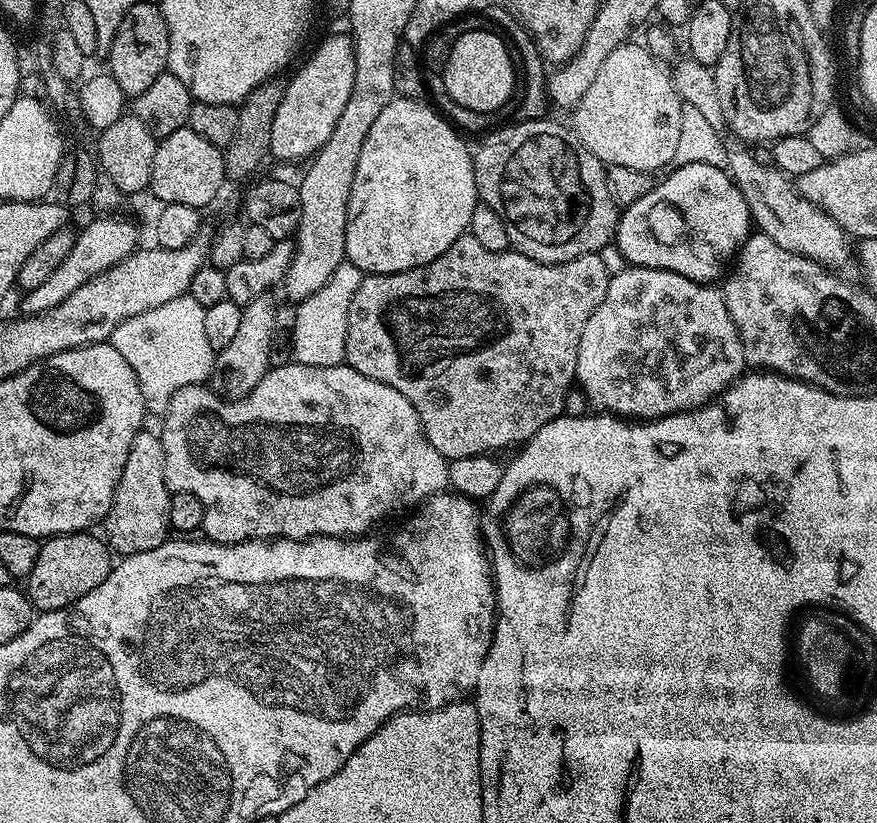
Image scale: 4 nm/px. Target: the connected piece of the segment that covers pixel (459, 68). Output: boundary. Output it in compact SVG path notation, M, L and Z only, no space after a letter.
M482 29L462 33L454 42L454 46L448 49L448 61L443 71L446 90L450 98L458 106L464 106L469 110L496 113L511 97L518 81L518 68L511 60L508 53L509 47L509 41L496 30Z

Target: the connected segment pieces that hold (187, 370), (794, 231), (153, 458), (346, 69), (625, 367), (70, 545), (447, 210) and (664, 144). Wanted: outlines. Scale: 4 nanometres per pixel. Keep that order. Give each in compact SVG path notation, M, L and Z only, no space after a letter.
M185 294L145 314L128 318L115 328L110 342L134 370L145 409L151 415L162 416L178 390L211 379L216 349L207 341L204 317L204 307L191 294Z
M736 146L736 148L727 153L726 171L732 177L732 183L738 186L738 190L742 194L742 198L746 200L746 206L752 215L752 223L759 231L765 232L774 242L778 242L778 246L782 246L782 250L790 250L799 256L810 258L816 264L821 264L833 274L847 273L847 268L854 264L854 248L850 243L850 237L847 232L838 226L838 222L834 222L834 218L830 218L821 211L820 208L814 207L810 202L806 202L799 192L796 191L793 181L780 172L771 163L763 164L760 160L755 160L751 156L749 149L744 146Z
M141 430L126 454L126 466L116 487L112 509L108 512L107 543L113 553L121 557L142 554L142 550L154 550L169 539L170 493L164 481L164 447L155 431Z
M351 35L328 36L308 56L308 61L292 76L292 81L284 84L282 106L274 114L274 130L270 130L269 153L280 160L307 161L315 156L319 148L330 138L338 117L350 99L350 90L354 90L354 46Z
M624 266L609 279L606 298L598 302L598 310L582 330L575 383L597 413L647 422L701 408L740 379L745 368L740 335L719 287L699 284L665 268Z
M91 531L71 532L65 536L47 537L40 545L38 562L26 578L28 600L37 613L62 610L78 598L86 598L94 586L102 586L114 567L114 556L109 545Z
M394 98L385 106L382 114L378 114L377 120L374 121L374 126L370 126L370 134L366 134L366 142L362 142L362 154L358 154L358 162L362 165L364 208L358 209L357 212L355 209L348 217L349 245L356 246L356 243L360 240L360 235L364 232L364 260L362 259L362 268L365 273L381 276L391 272L405 272L411 268L421 268L430 262L434 262L434 258L438 258L446 250L450 250L450 246L454 246L454 242L458 237L467 233L470 214L474 214L474 206L478 202L478 197L476 194L476 179L472 169L473 153L470 148L468 152L463 138L465 139L431 103L424 100Z
M635 42L619 44L606 62L602 62L602 70L598 70L594 82L590 82L590 90L582 94L582 102L574 109L576 117L570 124L582 146L599 158L601 164L626 166L649 174L672 164L674 150L678 150L678 130L682 128L682 101L672 85L671 75L660 68L663 68L661 61L647 47L640 45L639 48Z

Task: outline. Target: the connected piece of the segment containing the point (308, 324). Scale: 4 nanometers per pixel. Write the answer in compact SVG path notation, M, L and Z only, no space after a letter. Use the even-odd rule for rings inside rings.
M342 263L338 266L338 270L334 270L330 282L322 286L322 290L314 290L310 298L299 301L292 331L292 354L295 363L323 368L345 363L344 351L346 350L346 326L350 314L350 298L354 298L364 277L365 273L359 263Z

